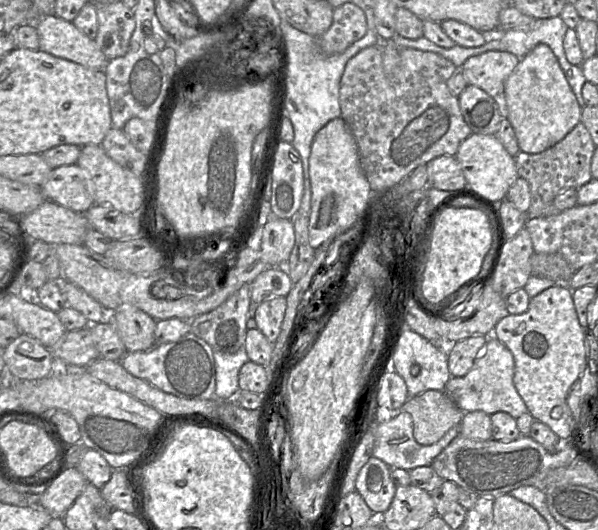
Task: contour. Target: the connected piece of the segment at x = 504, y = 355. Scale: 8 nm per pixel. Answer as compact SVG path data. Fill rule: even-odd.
M489 336L471 370L463 377L451 377L445 386L446 395L464 413L483 411L488 415L505 412L517 419L528 409L514 386L514 357L497 338Z

